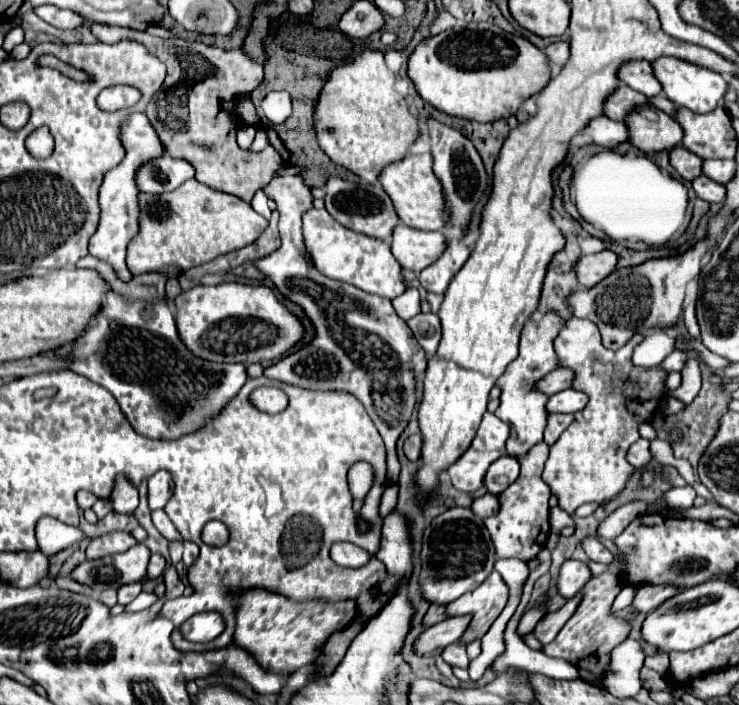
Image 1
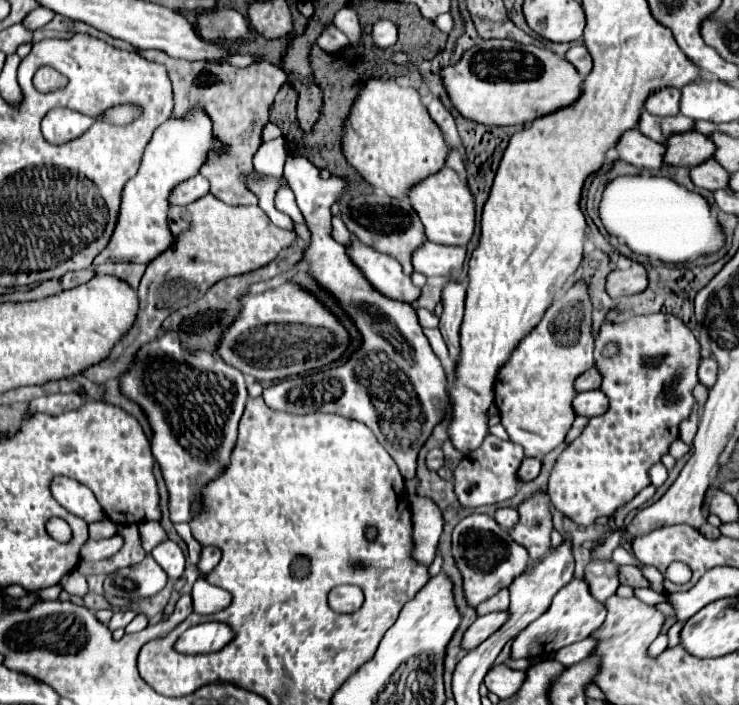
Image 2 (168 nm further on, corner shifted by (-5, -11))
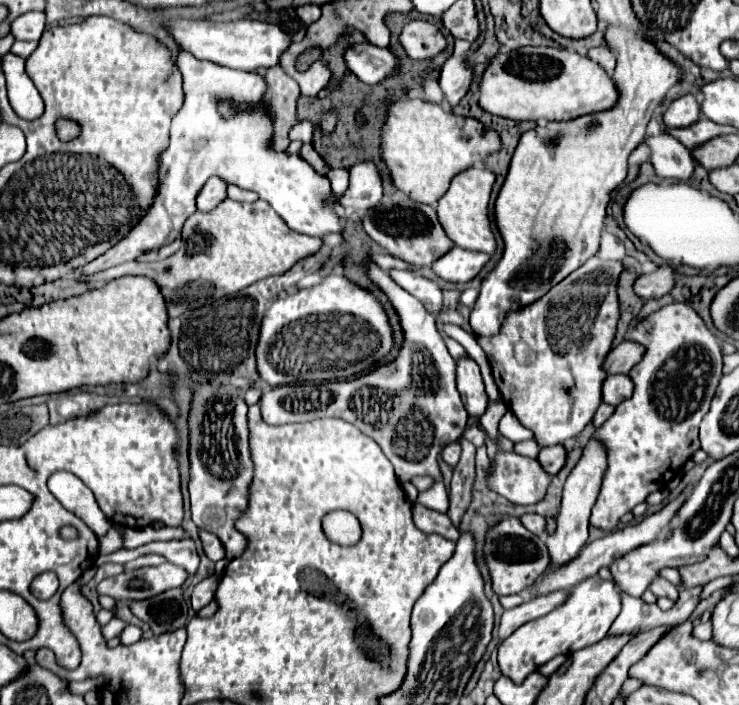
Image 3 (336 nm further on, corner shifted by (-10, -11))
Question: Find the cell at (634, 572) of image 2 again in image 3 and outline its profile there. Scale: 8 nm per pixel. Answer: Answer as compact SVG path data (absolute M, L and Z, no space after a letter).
M656 578L652 584L650 584L650 590L656 594L656 596L666 596L670 600L676 600L678 598L678 588L674 584L670 584L668 580L664 578Z

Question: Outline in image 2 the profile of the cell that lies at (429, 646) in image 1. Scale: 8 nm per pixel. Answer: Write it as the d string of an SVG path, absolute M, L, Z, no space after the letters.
M493 612L487 616L479 616L463 634L461 640L461 648L463 650L473 650L475 646L479 646L485 638L489 638L503 622L507 620L507 612Z

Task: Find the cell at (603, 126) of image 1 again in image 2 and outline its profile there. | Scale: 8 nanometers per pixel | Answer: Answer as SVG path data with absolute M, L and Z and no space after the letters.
M627 130L615 144L615 150L619 154L619 160L633 164L637 168L657 170L663 166L665 146L659 142L653 142L651 138L643 136L637 130Z

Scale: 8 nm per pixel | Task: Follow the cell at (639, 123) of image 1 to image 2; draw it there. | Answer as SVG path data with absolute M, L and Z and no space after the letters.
M697 132L675 134L675 136L667 138L663 144L667 148L667 152L663 154L663 162L669 166L693 168L693 166L701 164L703 160L711 158L715 152L715 146L709 140L709 136L703 136Z

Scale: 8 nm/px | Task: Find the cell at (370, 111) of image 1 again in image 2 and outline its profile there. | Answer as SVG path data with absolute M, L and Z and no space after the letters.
M389 76L367 80L367 84L363 84L363 88L359 90L359 96L355 96L351 112L345 120L341 150L347 162L363 176L363 180L367 180L373 188L385 190L389 196L405 196L411 184L437 172L449 154L439 128L435 126L435 122L431 122L427 108L419 102L417 90L399 86Z

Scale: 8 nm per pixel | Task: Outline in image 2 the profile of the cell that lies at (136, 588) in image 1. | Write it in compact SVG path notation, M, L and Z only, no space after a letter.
M119 610L119 612L115 612L115 614L113 614L113 618L111 618L111 622L107 624L107 626L109 626L109 630L125 628L125 626L135 618L135 614L137 614L137 612L133 612L133 610Z

